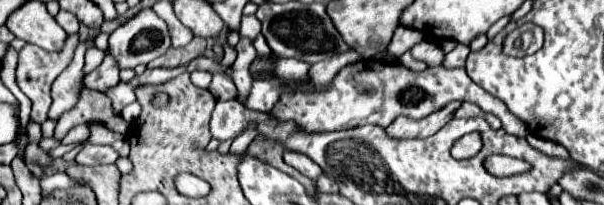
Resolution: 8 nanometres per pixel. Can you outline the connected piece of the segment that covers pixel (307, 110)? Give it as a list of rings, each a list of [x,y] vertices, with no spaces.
[[[360,60],[342,68],[332,84],[324,86],[316,92],[304,90],[288,90],[280,96],[280,104],[272,108],[272,116],[278,122],[292,120],[304,132],[334,132],[334,130],[348,130],[366,124],[388,126],[398,116],[408,118],[426,118],[428,114],[444,108],[452,100],[458,102],[476,102],[484,112],[492,112],[502,120],[502,128],[514,136],[526,136],[526,124],[508,112],[504,102],[496,100],[488,92],[484,92],[478,84],[468,80],[464,68],[448,70],[448,68],[426,68],[424,72],[410,72],[400,64],[388,64],[382,60]]]

